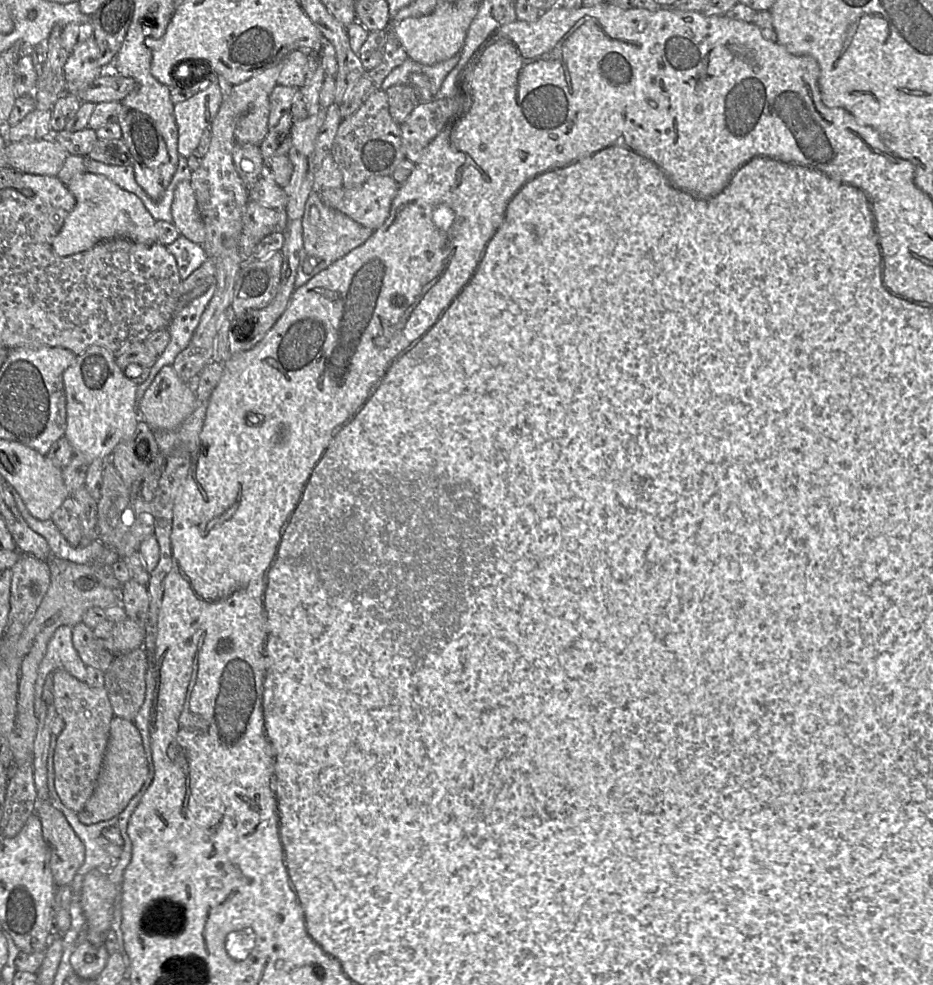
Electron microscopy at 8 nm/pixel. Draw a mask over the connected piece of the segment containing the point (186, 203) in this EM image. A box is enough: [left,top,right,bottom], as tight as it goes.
[171,181,206,244]

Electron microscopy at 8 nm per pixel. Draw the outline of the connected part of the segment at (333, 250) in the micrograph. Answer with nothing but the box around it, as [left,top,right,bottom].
[295,190,372,289]

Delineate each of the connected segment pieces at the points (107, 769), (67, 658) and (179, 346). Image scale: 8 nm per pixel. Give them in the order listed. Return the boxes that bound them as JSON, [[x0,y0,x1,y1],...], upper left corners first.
[[78,716,154,825],[35,626,87,719],[136,284,215,422]]

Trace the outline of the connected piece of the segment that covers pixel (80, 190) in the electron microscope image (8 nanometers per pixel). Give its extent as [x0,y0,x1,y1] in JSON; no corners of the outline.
[52,172,157,256]

